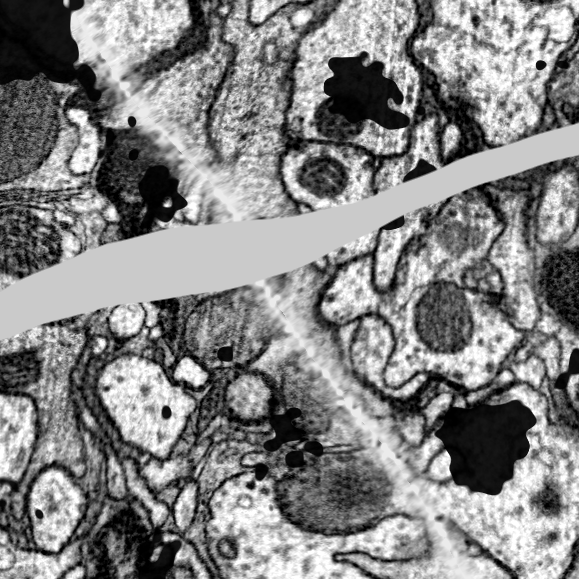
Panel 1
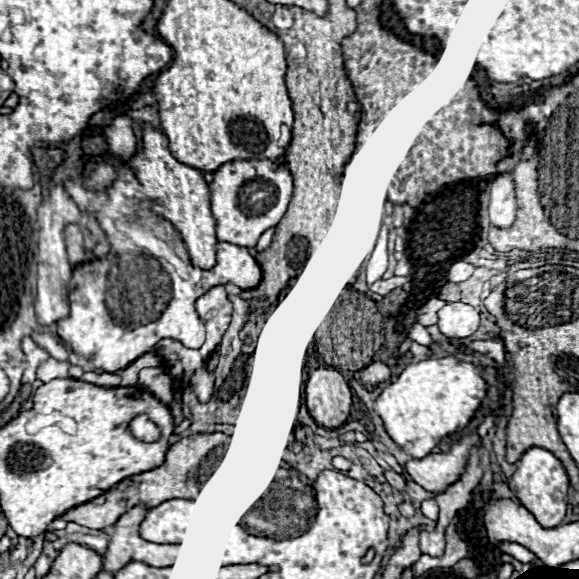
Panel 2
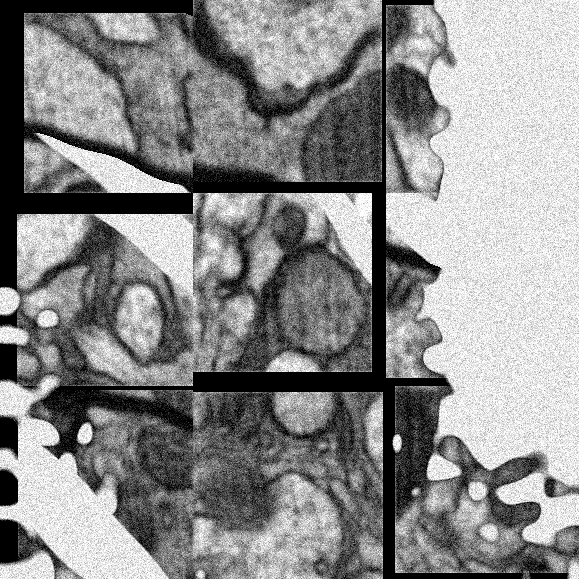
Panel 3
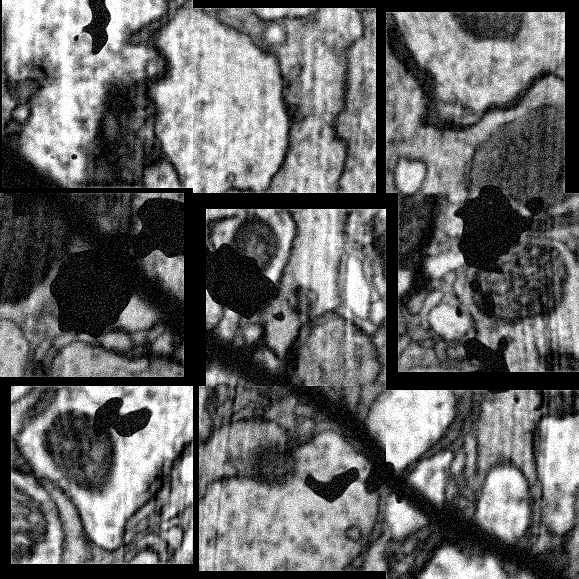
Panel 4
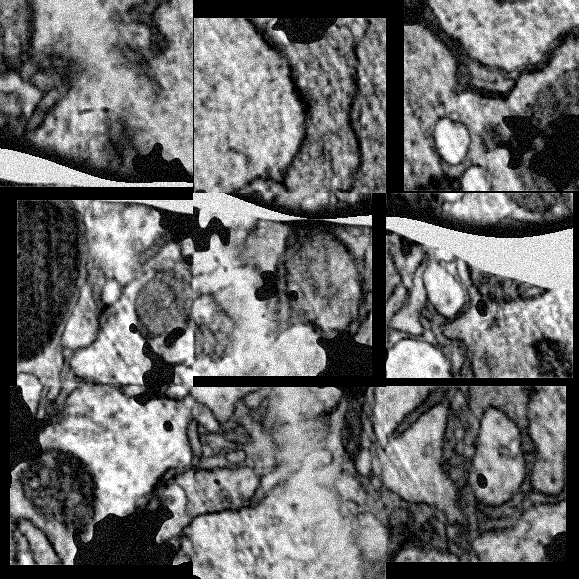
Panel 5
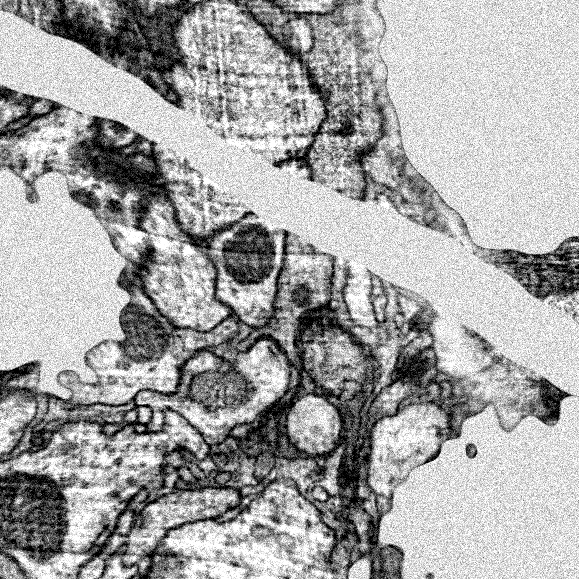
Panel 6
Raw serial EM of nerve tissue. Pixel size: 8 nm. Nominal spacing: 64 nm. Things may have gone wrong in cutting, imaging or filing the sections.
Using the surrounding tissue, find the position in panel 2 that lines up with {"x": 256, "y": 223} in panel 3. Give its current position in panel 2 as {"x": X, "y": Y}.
{"x": 268, "y": 249}

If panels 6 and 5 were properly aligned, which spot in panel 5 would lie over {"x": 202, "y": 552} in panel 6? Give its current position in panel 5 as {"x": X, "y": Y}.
{"x": 221, "y": 545}

